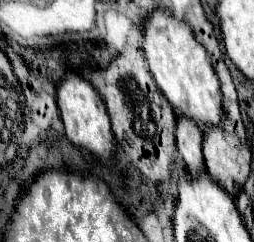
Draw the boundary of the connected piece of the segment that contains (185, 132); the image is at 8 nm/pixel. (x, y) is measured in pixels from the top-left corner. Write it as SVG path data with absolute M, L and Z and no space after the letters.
M179 117L175 137L177 137L177 149L181 157L185 159L189 173L201 171L203 169L203 153L201 153L203 131L201 127L189 117Z

